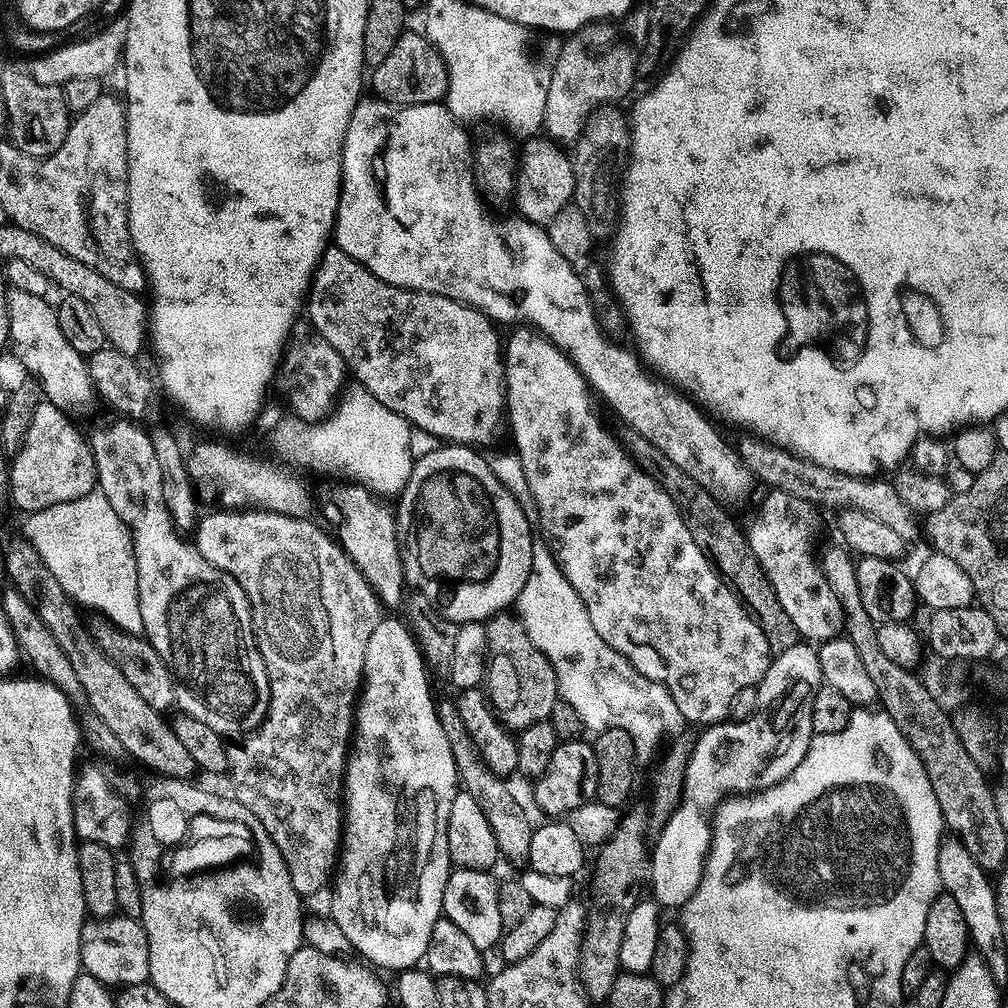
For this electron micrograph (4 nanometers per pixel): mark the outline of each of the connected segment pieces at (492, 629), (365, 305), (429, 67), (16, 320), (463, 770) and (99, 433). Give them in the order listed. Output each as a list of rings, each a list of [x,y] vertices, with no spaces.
[[[497,614],[487,621],[488,630],[488,671],[486,673],[486,696],[490,701],[499,721],[509,730],[519,730],[526,726],[534,726],[534,722],[542,722],[551,717],[558,699],[556,675],[550,662],[530,642],[524,629],[524,621],[515,615]]]
[[[332,246],[332,256],[328,256],[328,260],[320,257],[320,261],[324,263],[324,272],[320,272],[320,280],[312,277],[310,281],[310,291],[306,296],[306,312],[308,308],[308,316],[310,319],[311,327],[316,329],[316,335],[321,336],[325,342],[333,348],[337,354],[340,355],[341,358],[344,359],[344,363],[346,365],[347,371],[349,373],[352,372],[354,375],[360,379],[359,387],[370,393],[374,398],[378,400],[382,404],[382,406],[386,406],[386,410],[392,410],[394,414],[398,414],[402,417],[403,420],[407,420],[409,425],[413,429],[419,430],[421,428],[422,431],[425,432],[428,436],[437,436],[437,441],[447,442],[452,446],[478,446],[476,444],[488,444],[492,440],[492,435],[496,432],[496,427],[499,426],[500,420],[502,424],[502,417],[506,412],[506,377],[504,375],[504,361],[505,357],[502,355],[502,336],[500,338],[499,334],[496,333],[497,325],[493,323],[493,321],[489,320],[487,316],[484,315],[483,312],[480,311],[479,308],[473,308],[467,304],[461,304],[458,300],[452,300],[448,296],[439,296],[438,294],[434,294],[433,292],[411,292],[409,288],[395,288],[393,284],[387,284],[386,282],[382,282],[382,278],[378,278],[373,272],[371,272],[368,268],[364,268],[359,262],[357,262],[354,258],[350,258],[341,248]]]
[[[406,30],[394,42],[390,54],[382,63],[371,69],[372,88],[379,99],[388,104],[406,107],[419,104],[438,104],[448,94],[448,71],[444,65],[442,54],[428,41],[423,31]]]
[[[9,287],[6,298],[8,312],[8,334],[12,334],[22,350],[20,364],[28,364],[27,373],[41,372],[38,383],[47,403],[61,399],[66,401],[84,387],[88,375],[88,360],[67,341],[57,316],[57,309],[48,305],[35,290],[20,290]]]
[[[455,699],[440,700],[436,706],[438,722],[442,724],[442,731],[446,734],[446,742],[450,742],[450,754],[454,754],[454,766],[459,787],[478,802],[482,814],[486,814],[486,822],[490,822],[490,830],[494,830],[494,842],[498,846],[500,856],[508,860],[523,861],[530,850],[530,838],[534,831],[533,825],[528,825],[526,817],[520,813],[514,797],[508,793],[503,779],[490,770],[484,760],[484,755],[478,750],[474,738],[470,738],[470,730],[466,730],[466,722],[462,722],[462,714],[458,714]]]
[[[116,418],[113,424],[108,424],[105,428],[96,428],[93,430],[92,438],[90,437],[90,447],[92,458],[96,463],[96,483],[99,491],[104,493],[105,498],[110,502],[110,506],[114,506],[114,514],[118,514],[118,518],[122,518],[122,522],[132,534],[132,544],[135,547],[135,555],[138,558],[138,567],[140,568],[137,578],[137,588],[138,602],[142,610],[143,635],[146,637],[148,643],[154,646],[154,650],[158,650],[158,654],[172,672],[172,679],[176,681],[176,703],[181,713],[206,722],[206,726],[210,726],[225,738],[231,738],[231,736],[236,735],[239,737],[241,734],[251,733],[253,730],[259,728],[260,723],[264,721],[265,713],[268,712],[268,679],[266,678],[264,663],[262,662],[262,654],[258,654],[256,643],[254,642],[252,609],[249,605],[245,589],[235,577],[216,569],[210,562],[204,561],[196,549],[195,543],[188,542],[188,544],[183,544],[180,541],[182,539],[181,535],[173,526],[163,502],[162,484],[164,483],[164,476],[160,472],[158,459],[155,457],[154,446],[151,444],[151,435],[147,431],[144,433],[139,426],[139,423],[133,422],[131,419]]]

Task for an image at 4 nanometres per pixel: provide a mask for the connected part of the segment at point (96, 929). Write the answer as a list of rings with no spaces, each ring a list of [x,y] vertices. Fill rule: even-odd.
[[[121,914],[108,919],[89,919],[80,935],[80,963],[83,971],[89,972],[112,990],[149,983],[150,950],[144,925],[139,919]]]

